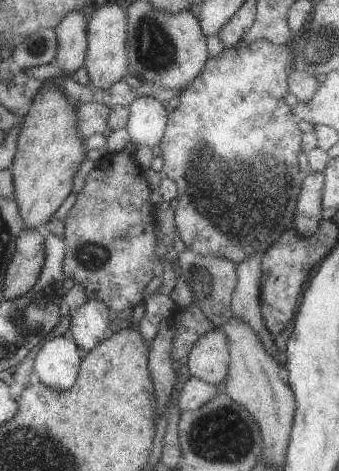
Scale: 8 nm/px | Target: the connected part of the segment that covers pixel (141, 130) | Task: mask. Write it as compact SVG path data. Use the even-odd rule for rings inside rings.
M138 97L128 105L128 123L126 131L130 143L136 147L154 147L160 145L166 131L168 115L162 107L162 101L154 97Z

